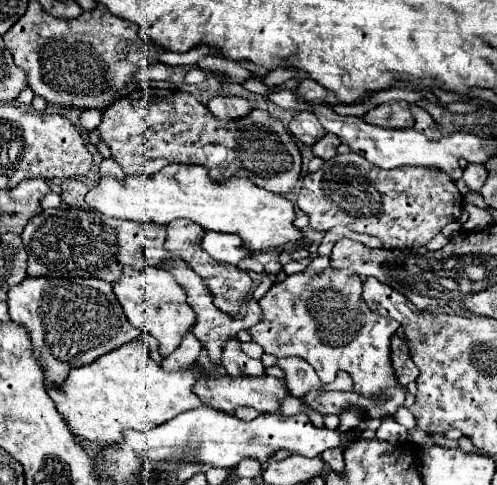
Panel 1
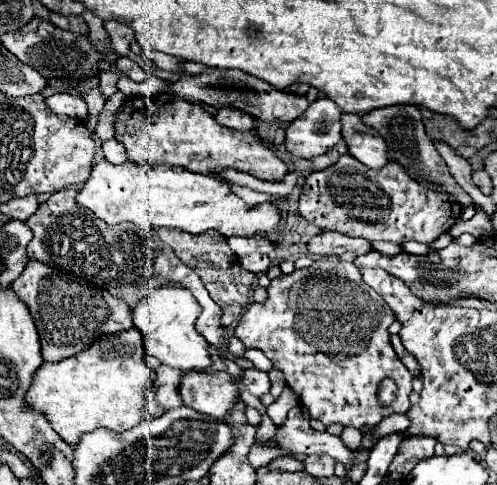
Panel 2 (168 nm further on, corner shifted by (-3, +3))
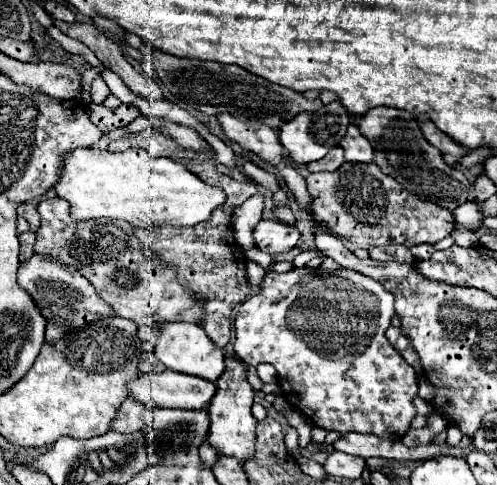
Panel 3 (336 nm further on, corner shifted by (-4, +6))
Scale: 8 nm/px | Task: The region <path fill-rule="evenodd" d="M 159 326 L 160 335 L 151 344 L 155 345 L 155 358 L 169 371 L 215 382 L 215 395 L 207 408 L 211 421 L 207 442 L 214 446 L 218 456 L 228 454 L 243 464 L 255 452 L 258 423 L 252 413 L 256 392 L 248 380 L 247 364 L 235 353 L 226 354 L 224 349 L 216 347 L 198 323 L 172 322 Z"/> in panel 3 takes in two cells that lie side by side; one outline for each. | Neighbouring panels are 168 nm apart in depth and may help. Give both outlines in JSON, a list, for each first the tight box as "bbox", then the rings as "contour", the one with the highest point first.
[{"bbox":[151,322,226,382],"contour":[[[172,322],[160,324],[160,335],[151,345],[155,345],[155,358],[169,371],[200,377],[217,382],[226,369],[226,353],[216,347],[198,323]]]},{"bbox":[207,353,257,464],"contour":[[[235,353],[226,354],[226,369],[219,380],[215,382],[213,395],[207,412],[210,413],[210,429],[207,442],[214,446],[218,456],[228,454],[240,461],[241,464],[255,452],[257,419],[252,408],[256,392],[248,380],[248,366]]]}]

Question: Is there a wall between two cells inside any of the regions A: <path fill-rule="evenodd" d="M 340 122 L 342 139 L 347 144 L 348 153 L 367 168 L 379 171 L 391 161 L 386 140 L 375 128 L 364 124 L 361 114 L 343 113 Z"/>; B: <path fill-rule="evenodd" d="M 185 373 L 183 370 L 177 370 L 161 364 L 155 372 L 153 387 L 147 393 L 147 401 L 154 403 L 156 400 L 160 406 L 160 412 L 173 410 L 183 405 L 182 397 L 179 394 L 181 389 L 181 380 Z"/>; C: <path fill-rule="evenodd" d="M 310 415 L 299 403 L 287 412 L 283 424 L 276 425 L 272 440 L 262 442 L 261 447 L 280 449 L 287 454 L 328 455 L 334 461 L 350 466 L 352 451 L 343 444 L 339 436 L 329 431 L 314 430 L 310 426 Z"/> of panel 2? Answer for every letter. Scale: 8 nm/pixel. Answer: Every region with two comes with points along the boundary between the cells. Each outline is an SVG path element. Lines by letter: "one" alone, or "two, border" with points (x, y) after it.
A: one
B: one
C: one

